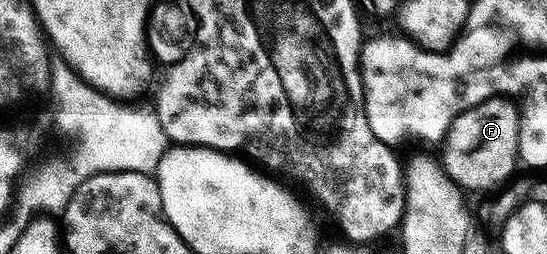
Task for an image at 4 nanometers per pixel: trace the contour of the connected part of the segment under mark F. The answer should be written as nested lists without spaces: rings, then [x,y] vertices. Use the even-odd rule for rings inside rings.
[[[505,95],[491,96],[489,100],[480,102],[475,108],[469,108],[467,112],[461,112],[454,117],[453,126],[447,132],[444,147],[441,149],[443,152],[442,156],[440,155],[440,163],[459,188],[463,190],[471,188],[474,192],[480,191],[481,188],[497,189],[515,175],[514,167],[518,164],[518,140],[523,139],[522,117],[519,105],[517,107],[510,100],[513,99]]]

